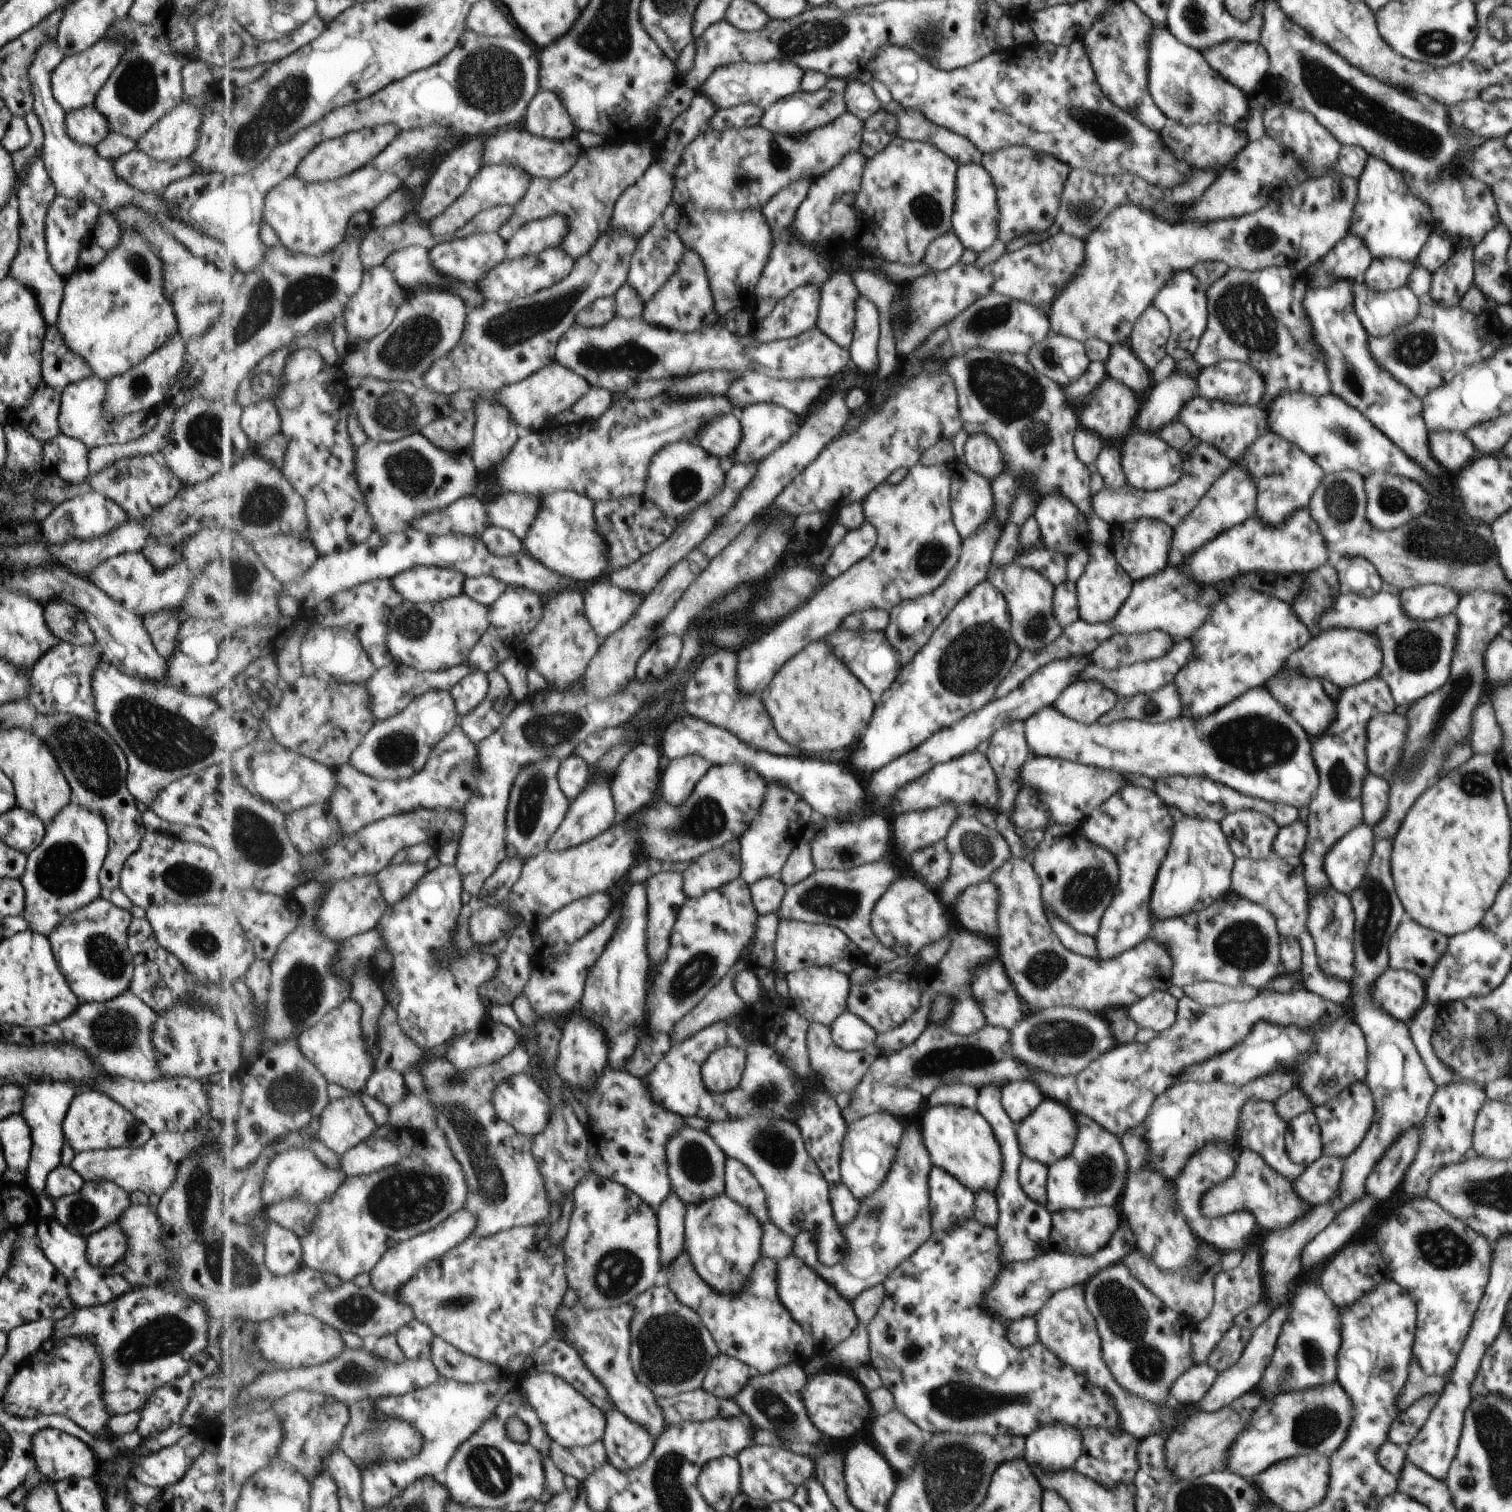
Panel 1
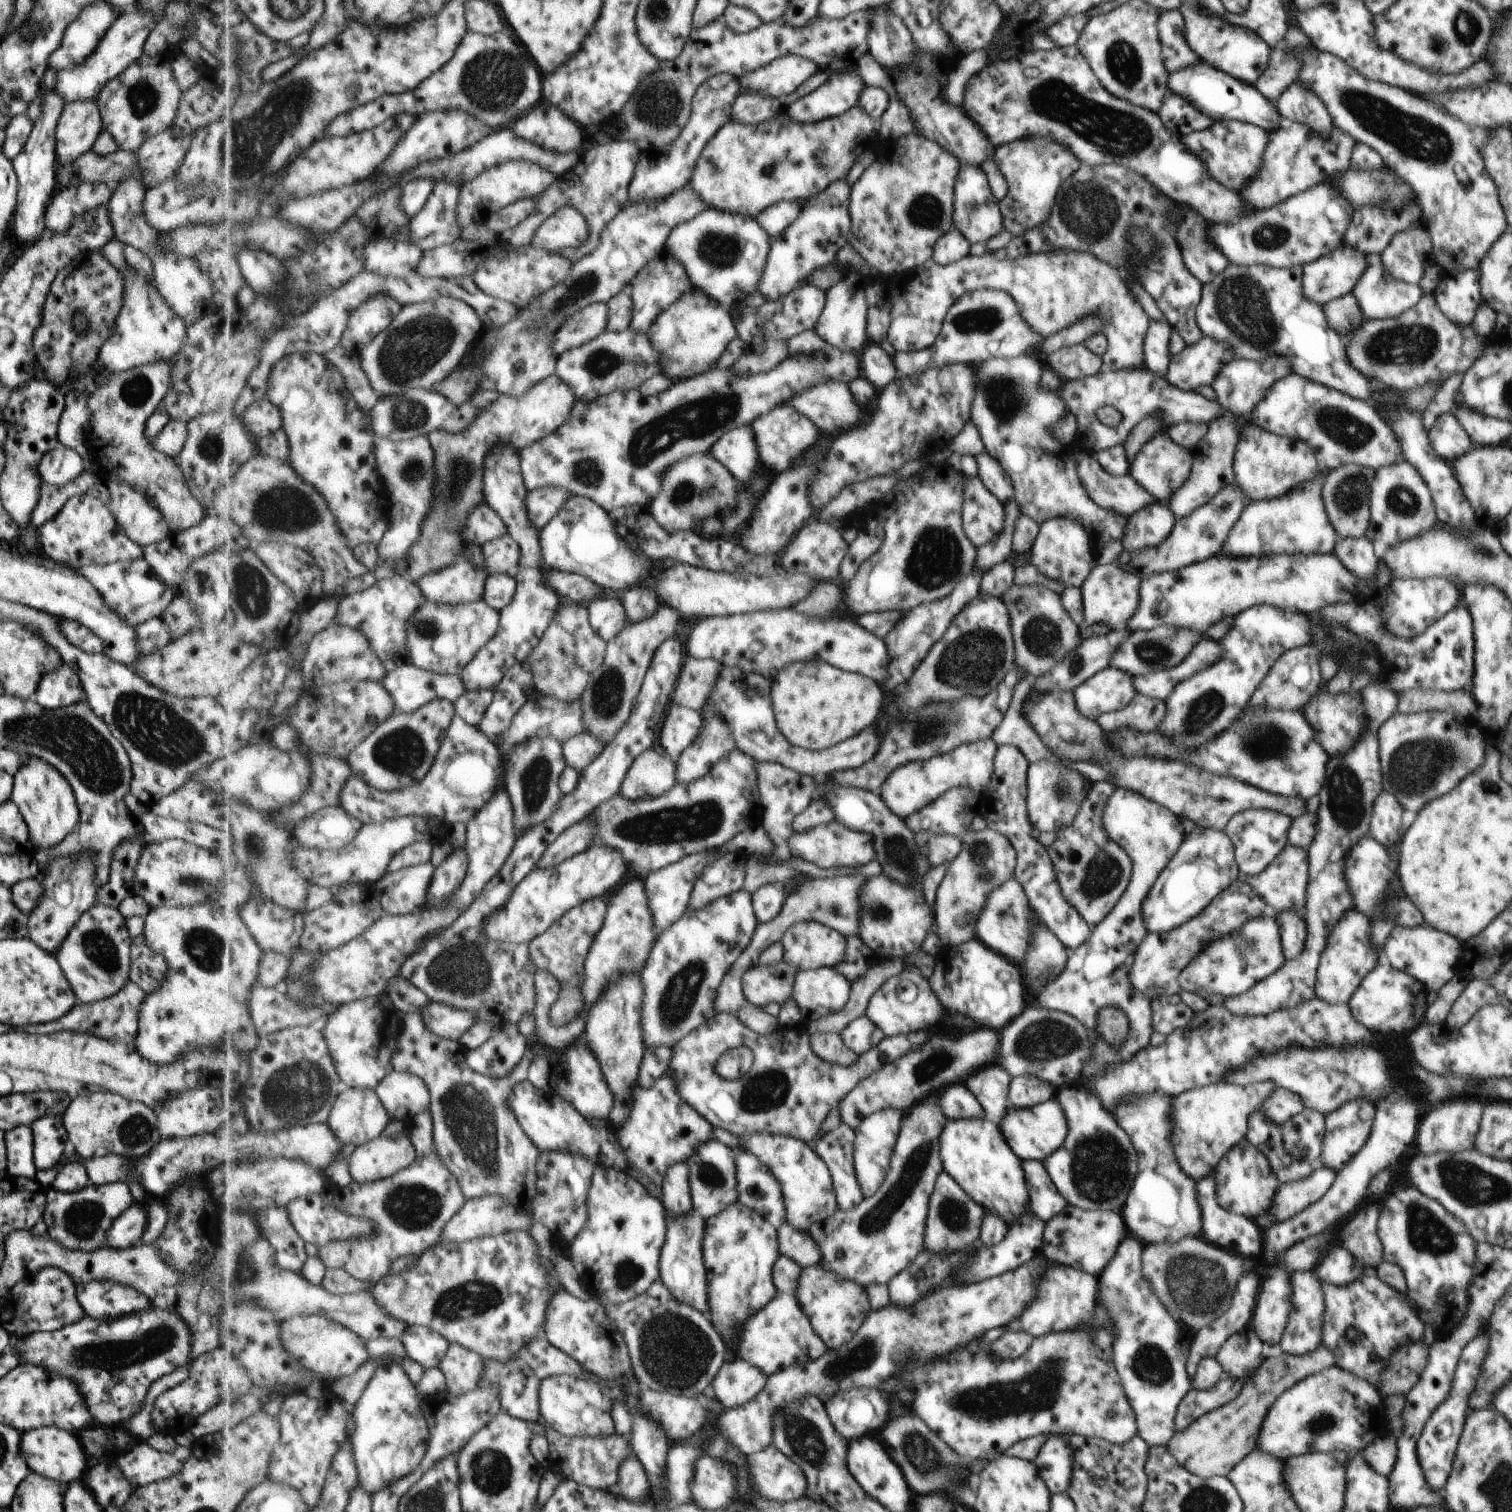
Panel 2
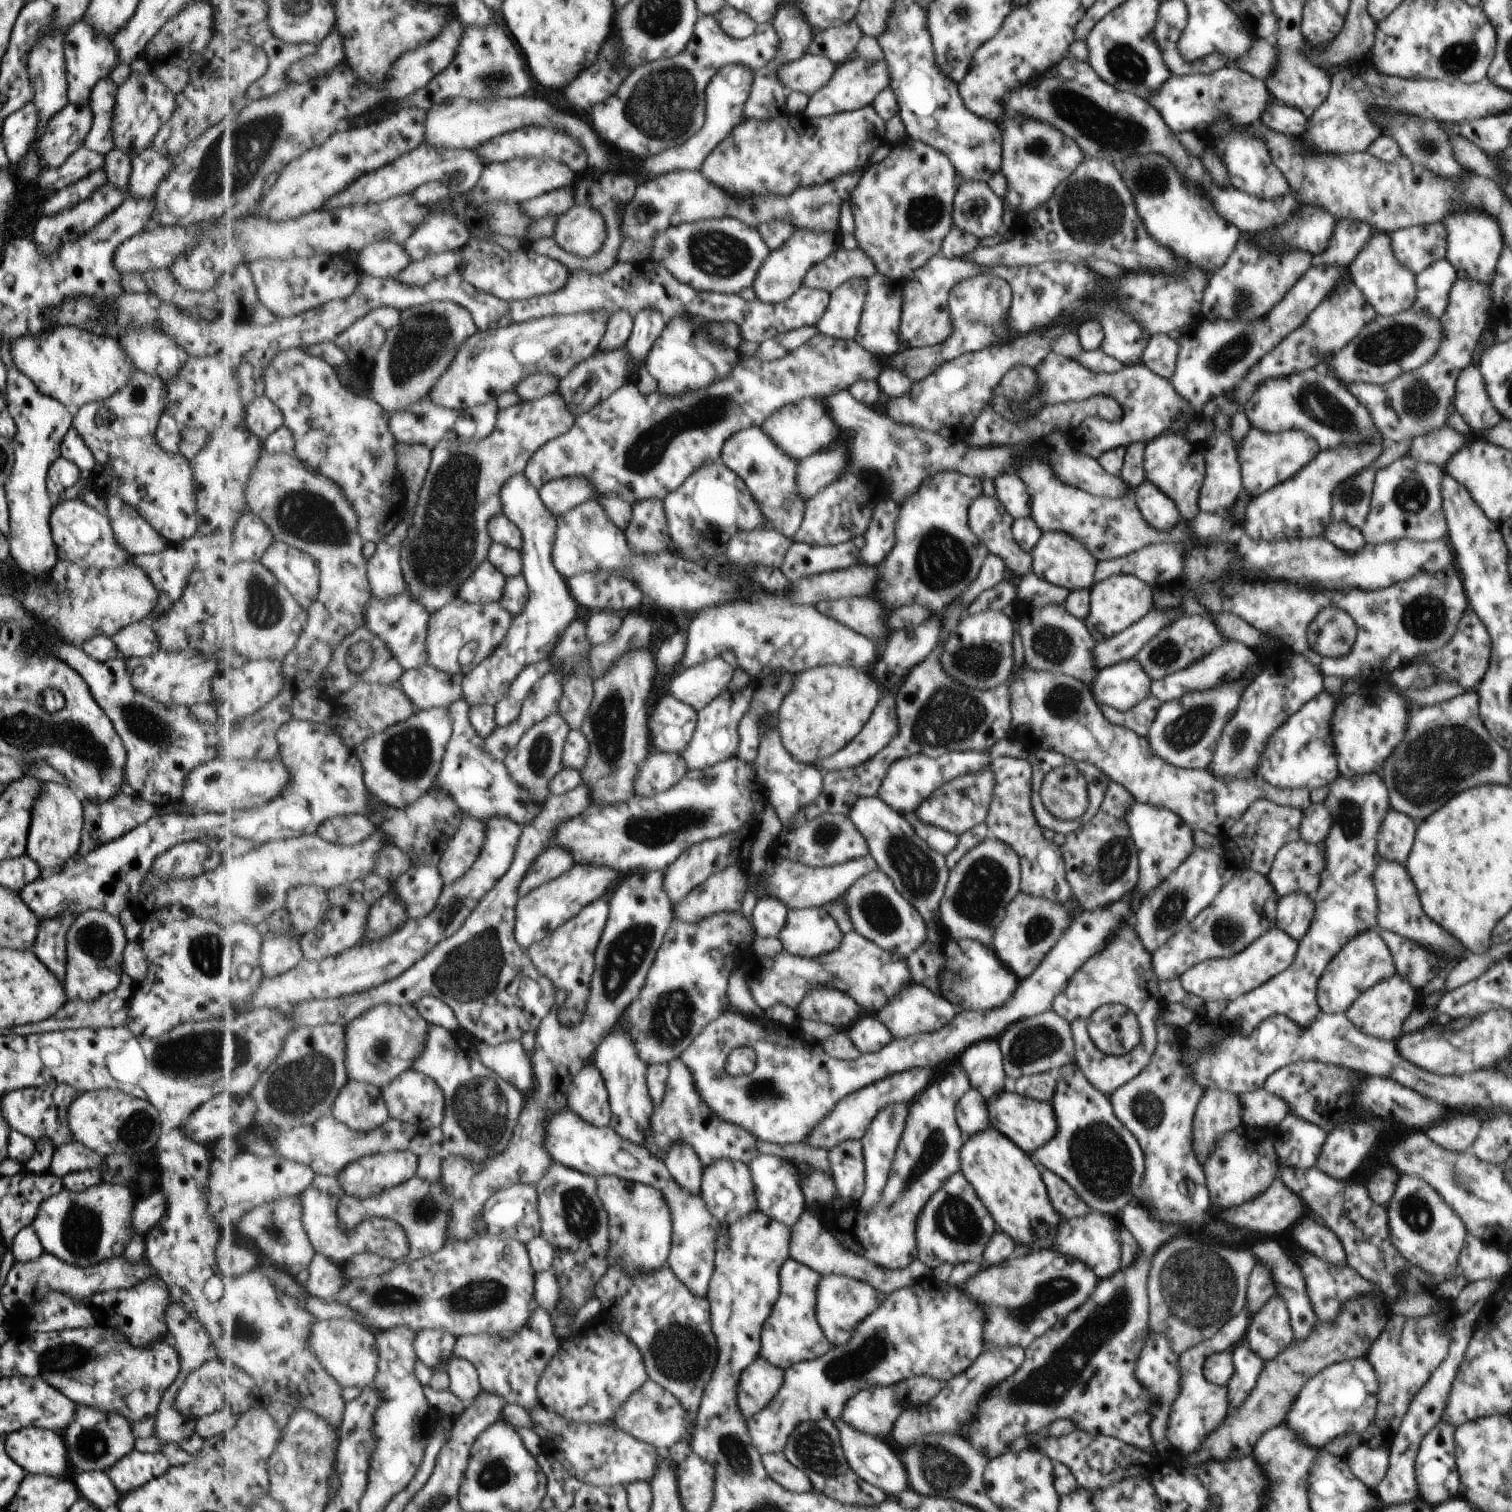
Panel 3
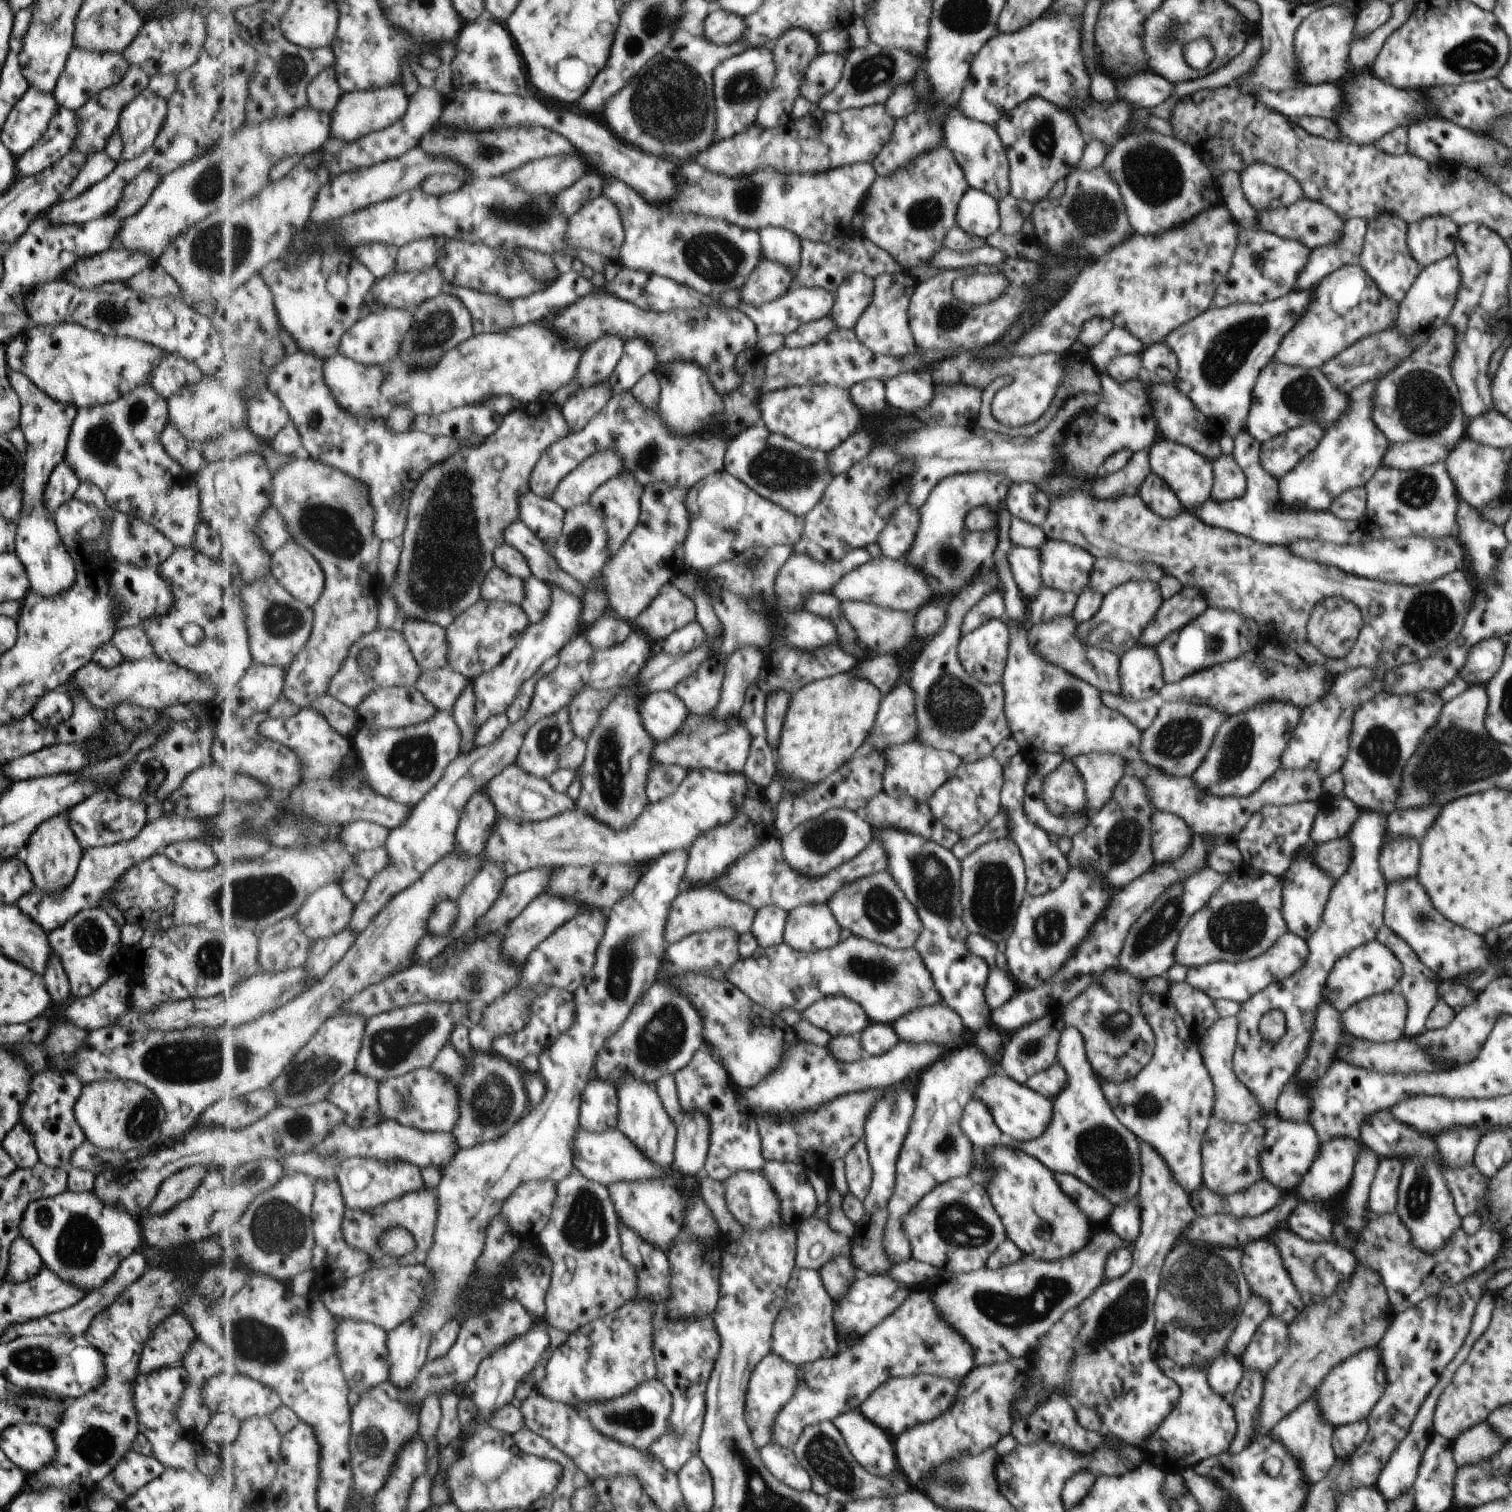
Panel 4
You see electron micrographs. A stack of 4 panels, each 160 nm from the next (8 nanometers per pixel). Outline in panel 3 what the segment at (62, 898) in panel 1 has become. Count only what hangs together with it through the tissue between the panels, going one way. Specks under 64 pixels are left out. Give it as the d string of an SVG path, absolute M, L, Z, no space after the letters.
M63 911L50 919L39 921L32 952L39 962L62 984L65 974L65 935L76 914Z

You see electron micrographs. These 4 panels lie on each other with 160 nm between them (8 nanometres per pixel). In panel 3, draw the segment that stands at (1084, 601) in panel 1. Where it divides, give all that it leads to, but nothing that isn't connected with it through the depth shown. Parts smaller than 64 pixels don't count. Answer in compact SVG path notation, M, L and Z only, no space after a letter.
M1113 575L1090 588L1090 612L1084 618L1087 630L1097 643L1121 633L1146 616L1153 608L1153 589L1148 583L1131 575Z

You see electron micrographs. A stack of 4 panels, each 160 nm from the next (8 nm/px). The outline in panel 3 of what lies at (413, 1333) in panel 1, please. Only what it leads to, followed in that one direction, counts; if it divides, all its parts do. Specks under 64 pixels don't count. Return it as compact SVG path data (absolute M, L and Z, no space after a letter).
M443 1329L419 1330L415 1341L418 1360L431 1370L438 1370L441 1364L451 1360L457 1340L457 1336Z

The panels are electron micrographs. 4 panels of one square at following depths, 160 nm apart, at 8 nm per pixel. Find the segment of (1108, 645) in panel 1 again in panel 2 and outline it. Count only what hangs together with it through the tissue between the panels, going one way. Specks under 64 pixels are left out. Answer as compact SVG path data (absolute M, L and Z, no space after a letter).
M1157 626L1155 629L1133 631L1113 650L1107 667L1121 670L1132 676L1172 668L1179 665L1183 658L1190 654L1203 636L1195 634L1194 631L1173 626Z

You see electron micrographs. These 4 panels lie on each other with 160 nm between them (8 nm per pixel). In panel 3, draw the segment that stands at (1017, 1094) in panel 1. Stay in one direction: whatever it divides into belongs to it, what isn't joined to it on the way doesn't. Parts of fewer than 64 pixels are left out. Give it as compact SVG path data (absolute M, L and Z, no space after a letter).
M1037 1073L1029 1076L1019 1076L1014 1082L1008 1083L1011 1090L1021 1096L1038 1101L1050 1102L1057 1088L1057 1079L1054 1073Z

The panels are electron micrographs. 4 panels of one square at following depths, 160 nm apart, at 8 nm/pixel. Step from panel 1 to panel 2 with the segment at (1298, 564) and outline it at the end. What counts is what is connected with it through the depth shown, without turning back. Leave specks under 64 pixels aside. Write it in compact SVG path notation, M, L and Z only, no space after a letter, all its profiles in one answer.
M1322 470L1317 478L1311 478L1290 493L1269 500L1252 500L1243 508L1239 519L1231 526L1221 551L1221 556L1229 558L1245 558L1245 556L1271 556L1271 554L1334 554L1337 544L1337 532L1331 527L1322 500L1323 482L1328 470Z

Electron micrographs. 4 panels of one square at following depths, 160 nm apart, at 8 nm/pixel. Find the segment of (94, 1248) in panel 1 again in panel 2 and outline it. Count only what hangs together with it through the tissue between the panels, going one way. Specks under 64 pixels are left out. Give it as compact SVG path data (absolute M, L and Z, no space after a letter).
M133 1203L107 1228L105 1247L125 1250L138 1245L146 1226L145 1205Z

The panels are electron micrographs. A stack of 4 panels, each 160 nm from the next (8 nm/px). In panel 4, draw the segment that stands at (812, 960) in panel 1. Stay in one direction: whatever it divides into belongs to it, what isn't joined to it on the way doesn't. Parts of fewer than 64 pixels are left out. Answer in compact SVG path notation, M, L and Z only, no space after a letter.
M827 903L803 905L789 914L785 942L798 951L830 949L842 941L842 925Z

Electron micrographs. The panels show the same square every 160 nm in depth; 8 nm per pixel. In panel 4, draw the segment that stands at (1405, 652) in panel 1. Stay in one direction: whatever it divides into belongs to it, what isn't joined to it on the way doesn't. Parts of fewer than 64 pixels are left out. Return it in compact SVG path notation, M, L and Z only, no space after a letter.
M1493 637L1478 642L1466 654L1466 664L1458 670L1468 686L1484 685L1501 666L1504 655L1504 638Z

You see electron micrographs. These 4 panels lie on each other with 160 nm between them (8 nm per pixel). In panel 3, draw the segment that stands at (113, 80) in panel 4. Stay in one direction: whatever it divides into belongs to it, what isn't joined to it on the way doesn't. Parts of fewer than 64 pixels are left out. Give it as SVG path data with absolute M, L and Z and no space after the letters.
M82 20L69 26L63 39L64 65L66 68L66 99L69 103L82 105L88 102L93 85L102 78L109 77L118 62L112 42L102 33L93 31Z

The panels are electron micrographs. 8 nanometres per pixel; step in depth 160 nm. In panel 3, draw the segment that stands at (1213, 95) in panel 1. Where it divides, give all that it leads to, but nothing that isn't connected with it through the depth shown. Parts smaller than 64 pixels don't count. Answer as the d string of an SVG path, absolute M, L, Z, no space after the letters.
M1274 102L1264 111L1259 123L1263 123L1274 131L1299 137L1306 130L1308 116L1301 114L1299 109Z

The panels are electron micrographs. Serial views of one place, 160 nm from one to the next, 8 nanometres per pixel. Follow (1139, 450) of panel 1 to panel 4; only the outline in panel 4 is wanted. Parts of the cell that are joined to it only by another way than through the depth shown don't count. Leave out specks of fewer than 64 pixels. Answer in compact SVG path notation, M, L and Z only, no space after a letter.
M1159 437L1147 452L1151 472L1159 475L1159 478L1164 479L1170 485L1171 490L1182 503L1183 510L1194 514L1195 509L1201 508L1203 502L1209 500L1213 486L1213 464L1205 456L1191 450L1191 447Z

